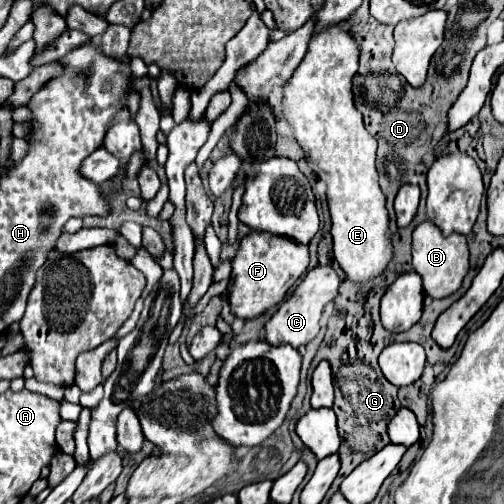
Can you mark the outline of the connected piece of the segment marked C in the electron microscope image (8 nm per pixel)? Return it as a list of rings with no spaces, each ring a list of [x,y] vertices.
[[[329,264],[313,268],[305,276],[305,280],[295,288],[293,296],[287,302],[283,302],[279,310],[271,316],[271,320],[265,324],[265,340],[273,346],[291,344],[293,348],[309,344],[319,334],[319,328],[321,328],[319,320],[321,320],[323,308],[327,302],[331,302],[337,296],[337,288],[339,288],[339,276]]]

